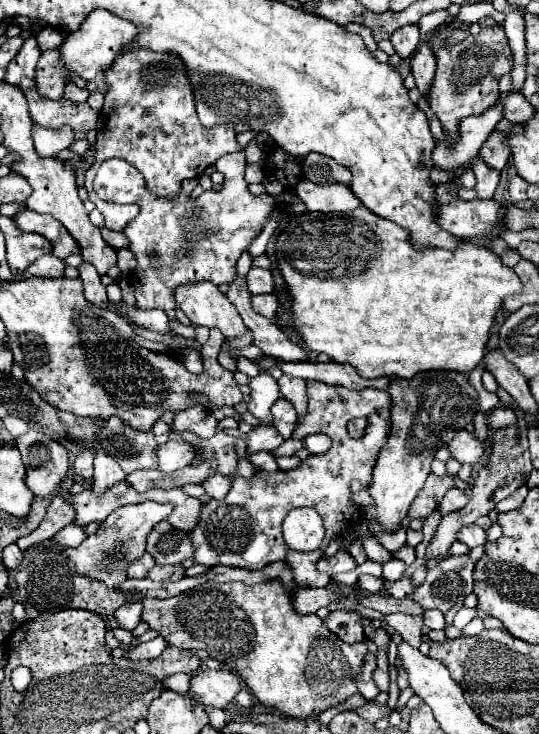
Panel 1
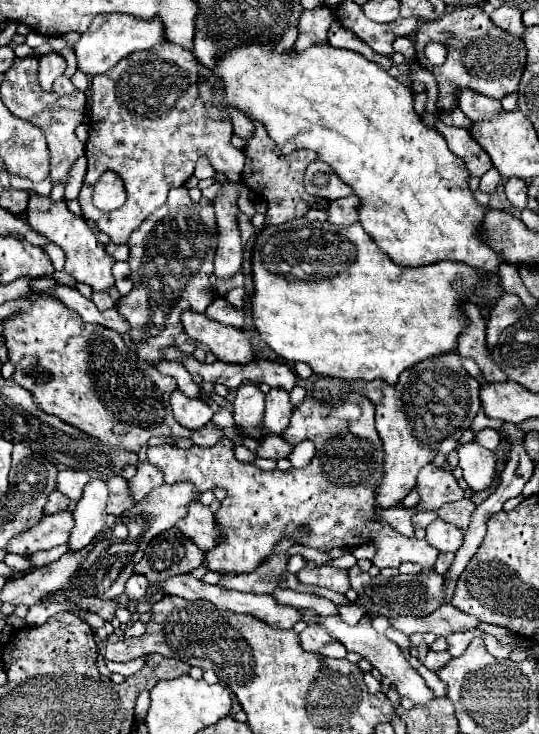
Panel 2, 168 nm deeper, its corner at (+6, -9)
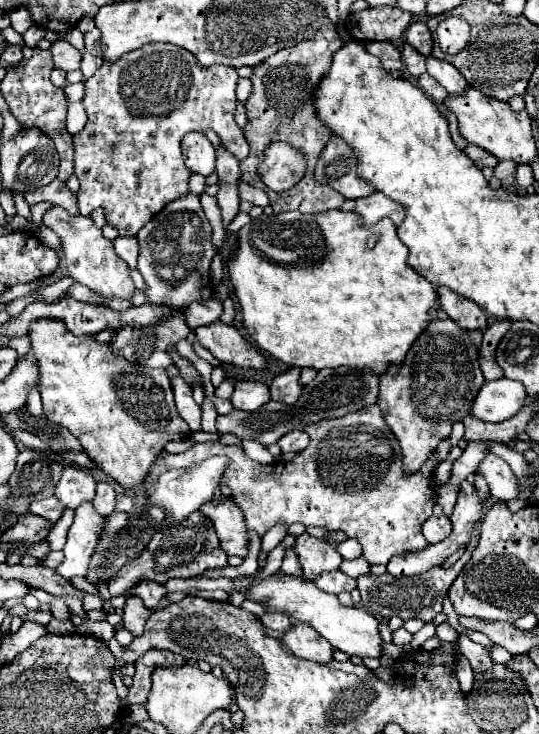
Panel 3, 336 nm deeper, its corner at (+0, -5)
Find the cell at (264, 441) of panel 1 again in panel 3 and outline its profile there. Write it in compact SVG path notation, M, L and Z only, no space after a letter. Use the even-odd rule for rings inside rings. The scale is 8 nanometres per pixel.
M295 430L295 432L289 432L283 438L279 438L277 444L281 446L283 454L287 454L287 452L301 452L309 444L309 436L305 432L301 432L301 430Z

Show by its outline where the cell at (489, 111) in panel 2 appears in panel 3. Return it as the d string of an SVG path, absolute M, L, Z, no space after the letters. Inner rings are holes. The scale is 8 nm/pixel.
M433 56L427 58L427 72L443 86L447 88L449 94L459 94L463 96L467 90L469 90L469 84L467 80L455 70L455 66L451 66L449 62L443 62L443 60L437 60Z

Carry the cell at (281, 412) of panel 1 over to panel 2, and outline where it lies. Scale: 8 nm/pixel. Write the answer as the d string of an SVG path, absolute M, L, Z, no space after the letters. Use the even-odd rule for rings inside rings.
M271 388L269 394L265 396L265 426L269 428L271 434L281 434L291 418L291 402L289 402L289 392L281 388Z

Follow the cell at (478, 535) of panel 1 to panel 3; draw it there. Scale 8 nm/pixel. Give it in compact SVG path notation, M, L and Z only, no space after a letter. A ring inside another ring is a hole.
M431 516L427 518L427 522L423 524L423 536L431 542L431 544L439 544L443 542L447 536L451 534L451 518L449 516Z

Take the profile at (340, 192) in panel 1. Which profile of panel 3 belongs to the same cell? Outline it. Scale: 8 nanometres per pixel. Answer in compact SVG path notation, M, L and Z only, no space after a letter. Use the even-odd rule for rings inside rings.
M373 192L365 198L357 198L355 200L355 210L353 210L363 226L373 226L375 222L379 222L381 218L391 218L395 226L399 226L403 222L403 206L395 204L391 198L387 198L385 194Z

